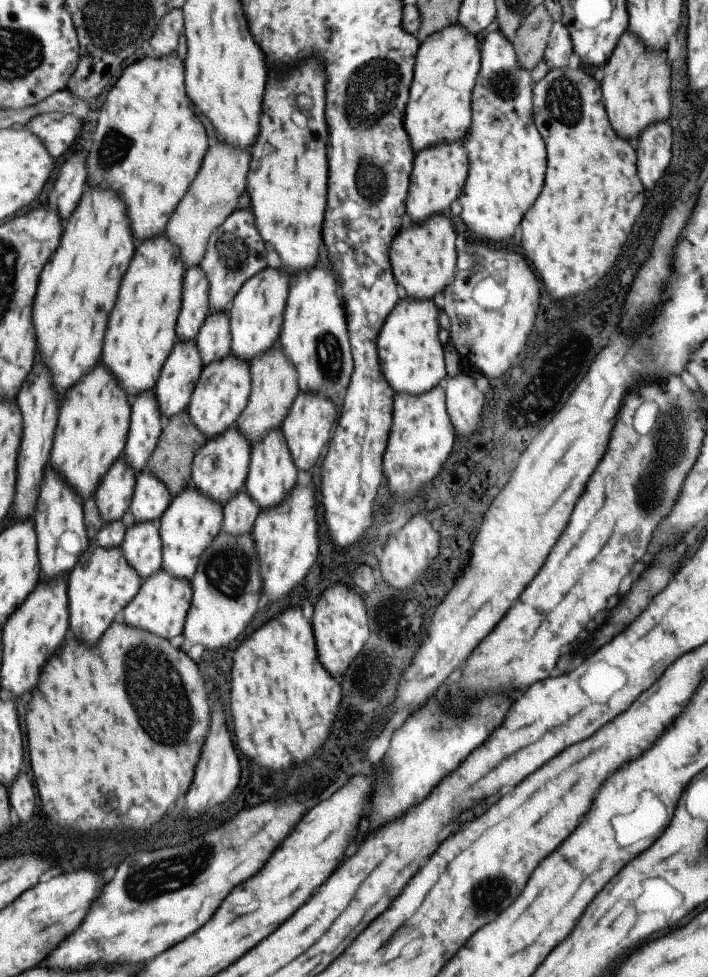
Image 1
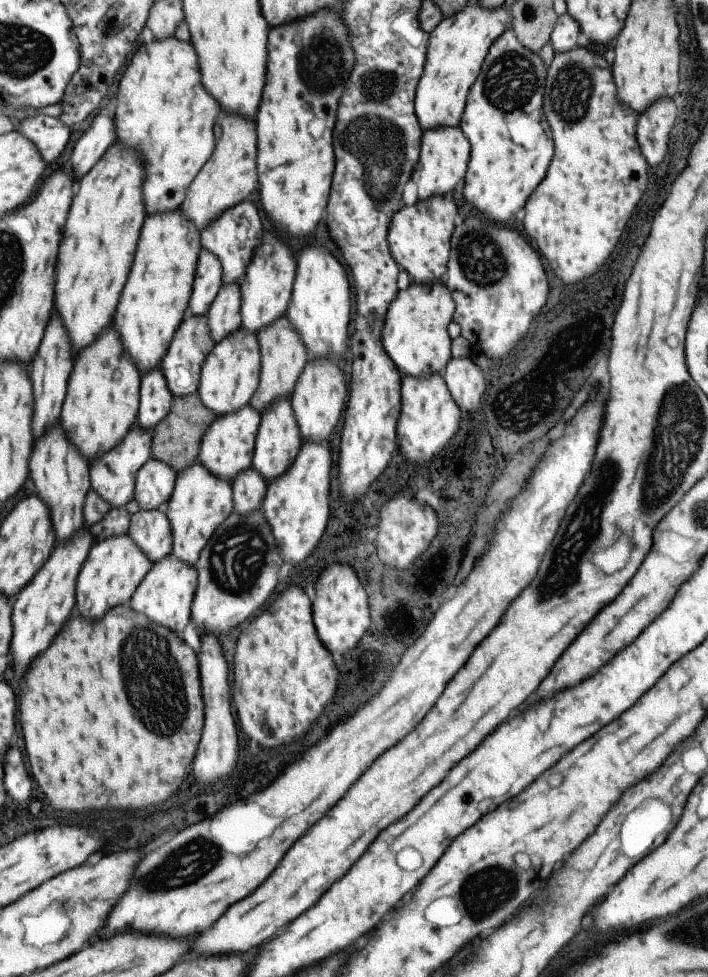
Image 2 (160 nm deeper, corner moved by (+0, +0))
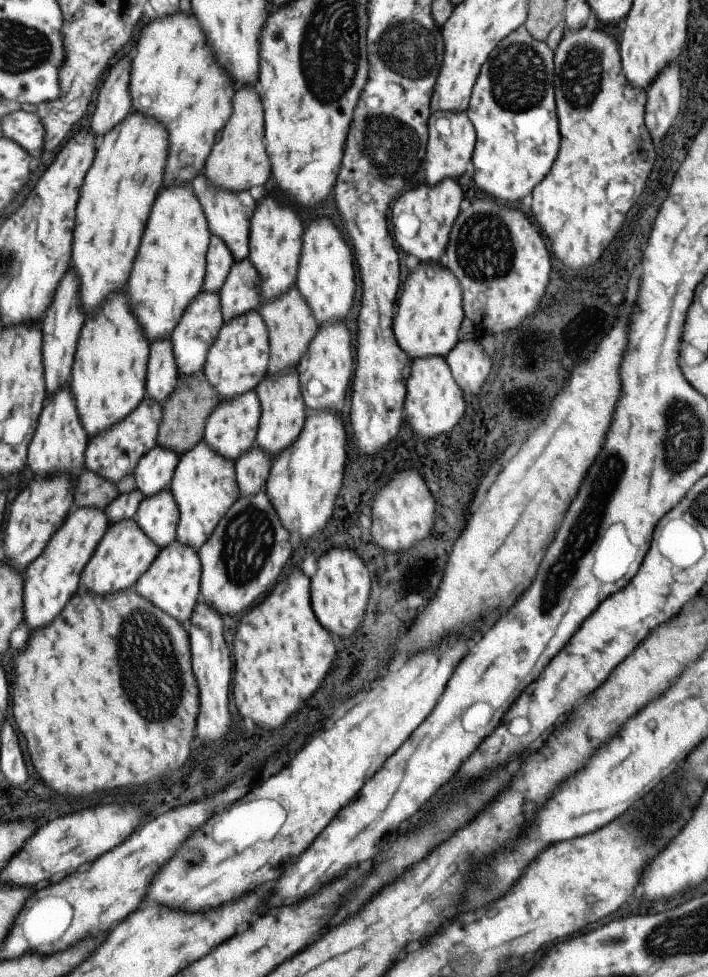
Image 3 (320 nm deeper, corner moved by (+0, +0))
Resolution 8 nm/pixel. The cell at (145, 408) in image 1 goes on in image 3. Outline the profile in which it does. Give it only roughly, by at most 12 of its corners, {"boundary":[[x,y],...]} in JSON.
{"boundary":[[169,338],[148,346],[146,396],[163,404],[179,374]]}

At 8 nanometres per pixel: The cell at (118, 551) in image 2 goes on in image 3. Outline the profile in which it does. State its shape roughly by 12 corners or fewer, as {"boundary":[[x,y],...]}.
{"boundary":[[134,518],[111,523],[79,588],[124,591],[159,549]]}

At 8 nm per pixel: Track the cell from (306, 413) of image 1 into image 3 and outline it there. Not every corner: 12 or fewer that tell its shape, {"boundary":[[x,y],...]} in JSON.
{"boundary":[[343,320],[321,323],[295,369],[307,414],[335,411],[353,370]]}

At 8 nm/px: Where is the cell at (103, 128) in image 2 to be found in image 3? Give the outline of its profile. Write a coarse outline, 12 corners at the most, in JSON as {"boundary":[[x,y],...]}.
{"boundary":[[129,60],[105,72],[89,122],[103,136],[131,112]]}

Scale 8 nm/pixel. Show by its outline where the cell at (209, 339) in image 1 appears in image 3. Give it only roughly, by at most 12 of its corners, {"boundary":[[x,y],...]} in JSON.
{"boundary":[[247,258],[233,261],[218,290],[223,322],[260,302]]}

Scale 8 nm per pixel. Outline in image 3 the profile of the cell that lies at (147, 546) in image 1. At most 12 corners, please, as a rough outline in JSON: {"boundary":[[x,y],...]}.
{"boundary":[[169,489],[143,497],[133,516],[157,547],[176,539]]}

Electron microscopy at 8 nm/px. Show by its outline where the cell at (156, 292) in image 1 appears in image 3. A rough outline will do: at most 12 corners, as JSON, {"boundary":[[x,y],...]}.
{"boundary":[[190,183],[155,198],[127,278],[149,342],[202,288],[210,232]]}

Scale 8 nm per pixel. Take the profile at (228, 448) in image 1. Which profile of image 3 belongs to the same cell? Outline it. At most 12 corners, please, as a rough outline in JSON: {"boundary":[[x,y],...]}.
{"boundary":[[254,390],[220,400],[202,441],[234,462],[254,445],[260,404]]}

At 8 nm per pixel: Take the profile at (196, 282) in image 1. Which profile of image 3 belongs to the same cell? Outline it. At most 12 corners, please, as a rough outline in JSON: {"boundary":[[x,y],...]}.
{"boundary":[[211,235],[201,290],[218,291],[229,272],[231,251]]}

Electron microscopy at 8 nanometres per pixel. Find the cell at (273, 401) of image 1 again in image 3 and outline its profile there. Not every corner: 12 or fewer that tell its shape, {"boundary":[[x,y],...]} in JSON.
{"boundary":[[293,287],[257,311],[267,375],[295,368],[318,324]]}

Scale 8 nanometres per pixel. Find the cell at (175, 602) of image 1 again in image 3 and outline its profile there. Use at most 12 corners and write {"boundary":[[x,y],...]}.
{"boundary":[[177,539],[136,593],[180,623],[199,600],[200,560]]}

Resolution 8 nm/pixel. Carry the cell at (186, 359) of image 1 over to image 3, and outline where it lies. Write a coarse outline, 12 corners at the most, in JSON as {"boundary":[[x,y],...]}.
{"boundary":[[200,290],[169,336],[179,376],[204,365],[223,324],[218,291]]}

